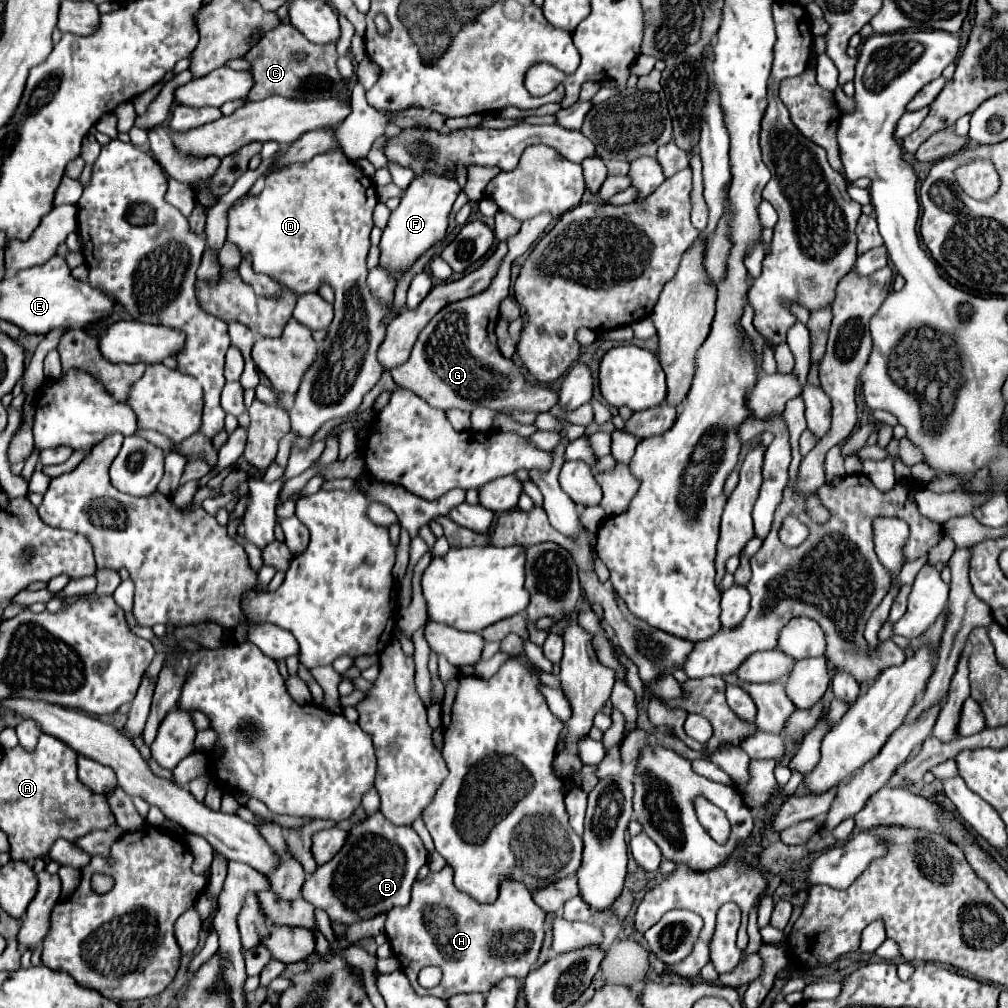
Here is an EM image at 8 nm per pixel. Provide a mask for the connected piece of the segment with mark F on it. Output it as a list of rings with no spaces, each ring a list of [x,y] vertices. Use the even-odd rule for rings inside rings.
[[[422,174],[416,176],[406,192],[402,194],[400,206],[392,212],[388,226],[384,228],[382,240],[380,240],[380,264],[390,268],[392,272],[404,274],[430,246],[442,240],[448,228],[448,214],[454,204],[454,200],[460,194],[460,186],[456,180],[434,174]]]

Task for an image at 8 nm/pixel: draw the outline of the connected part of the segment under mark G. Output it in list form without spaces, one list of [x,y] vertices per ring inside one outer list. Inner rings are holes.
[[[538,214],[522,222],[520,230],[506,240],[508,254],[502,260],[496,278],[492,278],[492,284],[482,294],[448,304],[428,322],[414,344],[410,360],[390,370],[396,386],[412,390],[430,406],[442,410],[474,410],[484,406],[496,412],[520,410],[540,414],[550,412],[550,408],[558,404],[558,394],[550,388],[530,386],[524,382],[524,376],[518,372],[516,364],[500,354],[494,334],[498,322],[498,304],[510,292],[510,264],[532,246],[532,242],[546,230],[550,222],[550,214]]]

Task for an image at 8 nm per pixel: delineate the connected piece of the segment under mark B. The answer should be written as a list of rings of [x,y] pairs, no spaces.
[[[374,812],[348,832],[342,850],[330,862],[308,876],[302,886],[302,898],[324,910],[330,922],[350,926],[386,914],[392,908],[408,906],[412,884],[426,858],[428,852],[412,826],[394,826],[380,812]]]

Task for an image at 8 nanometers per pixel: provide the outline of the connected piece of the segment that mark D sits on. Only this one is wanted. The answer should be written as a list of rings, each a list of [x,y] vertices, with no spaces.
[[[342,150],[330,154],[318,154],[310,162],[290,164],[268,174],[266,188],[258,194],[244,194],[228,208],[228,236],[226,240],[236,244],[242,258],[252,256],[252,268],[260,274],[268,274],[278,284],[286,286],[294,294],[304,294],[308,288],[318,288],[328,282],[334,292],[334,320],[328,326],[326,338],[318,344],[316,358],[312,366],[302,376],[300,388],[294,394],[294,404],[290,410],[290,432],[296,434],[292,448],[308,450],[312,446],[312,436],[334,418],[346,418],[356,412],[362,398],[380,380],[384,366],[378,362],[378,348],[382,338],[386,338],[386,318],[392,314],[394,306],[382,306],[370,288],[366,286],[366,256],[370,250],[370,230],[372,212],[378,204],[378,194],[374,182],[354,166]]]

